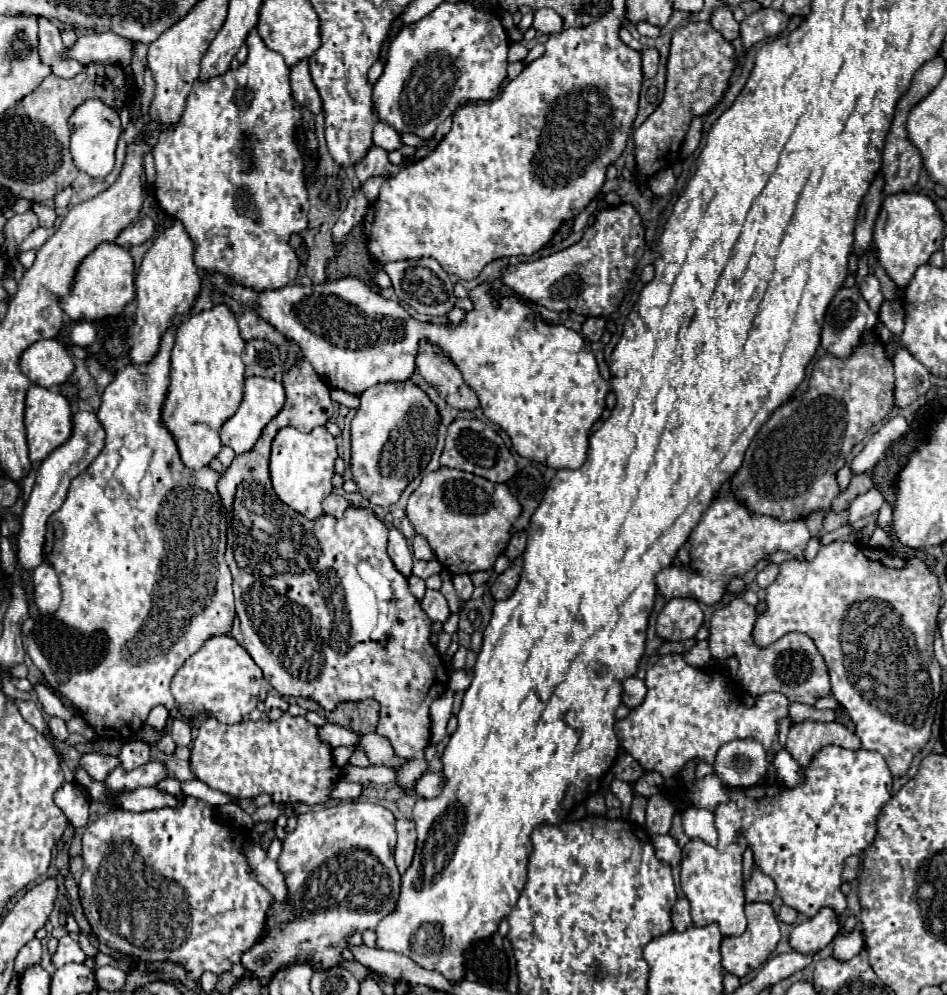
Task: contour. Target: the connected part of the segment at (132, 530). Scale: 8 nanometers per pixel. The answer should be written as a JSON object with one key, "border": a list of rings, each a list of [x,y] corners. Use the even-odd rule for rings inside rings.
{"border":[[[178,316],[174,320],[174,326],[162,338],[160,352],[148,364],[142,364],[142,366],[128,364],[124,370],[120,370],[114,376],[114,380],[102,392],[102,402],[100,402],[96,416],[98,416],[98,422],[102,424],[102,428],[106,432],[104,448],[98,454],[98,458],[80,476],[76,476],[72,480],[64,504],[60,506],[60,510],[56,510],[48,518],[48,526],[46,526],[48,532],[46,532],[44,554],[46,554],[46,560],[52,564],[52,568],[56,570],[58,580],[60,580],[60,590],[62,590],[62,602],[60,602],[60,608],[56,610],[54,616],[60,622],[64,622],[68,628],[74,628],[82,634],[102,632],[106,636],[106,656],[102,658],[102,662],[98,662],[94,666],[94,670],[84,670],[84,672],[72,674],[68,678],[68,682],[60,684],[60,692],[80,710],[82,718],[88,722],[88,726],[98,736],[114,738],[114,740],[122,740],[122,742],[126,742],[132,734],[136,734],[144,726],[144,722],[146,722],[146,718],[154,706],[162,704],[168,710],[176,710],[176,702],[174,702],[174,696],[170,692],[170,680],[176,674],[176,668],[180,668],[180,664],[184,664],[184,660],[188,656],[192,656],[192,652],[196,652],[196,648],[200,648],[200,644],[204,644],[204,640],[208,640],[208,636],[230,632],[232,618],[234,618],[232,576],[230,576],[228,564],[224,560],[226,512],[224,512],[222,500],[220,500],[218,490],[216,490],[216,482],[218,482],[220,474],[216,470],[212,470],[210,466],[204,466],[200,470],[186,468],[180,460],[174,436],[162,424],[162,406],[164,406],[168,384],[170,384],[170,350],[172,350],[172,342],[174,342],[174,332],[182,320],[184,320],[184,316]]]}

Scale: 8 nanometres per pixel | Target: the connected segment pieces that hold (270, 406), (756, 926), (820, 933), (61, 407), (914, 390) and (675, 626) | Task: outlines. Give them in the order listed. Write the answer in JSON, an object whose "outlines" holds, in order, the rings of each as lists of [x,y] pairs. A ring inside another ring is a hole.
{"outlines":[[[[260,376],[246,378],[244,400],[242,400],[240,408],[236,410],[236,414],[230,420],[226,420],[220,430],[222,444],[230,446],[236,454],[244,454],[244,452],[252,450],[252,446],[260,438],[264,426],[282,410],[282,406],[284,406],[284,388],[280,382],[276,382],[272,378],[260,378]]],[[[760,902],[746,904],[746,918],[748,918],[746,932],[742,936],[724,938],[722,944],[720,944],[724,970],[738,976],[738,978],[748,978],[748,974],[752,974],[758,966],[762,966],[768,960],[770,952],[776,948],[778,940],[780,940],[778,920],[776,920],[776,914],[774,914],[770,904],[760,904]]],[[[822,908],[814,918],[798,924],[792,930],[790,944],[794,950],[808,954],[808,952],[820,952],[828,942],[834,940],[836,932],[840,930],[838,916],[832,908]]],[[[32,384],[26,392],[26,434],[28,434],[28,448],[30,448],[30,460],[42,462],[52,450],[62,446],[72,432],[72,412],[68,400],[50,388],[42,388]]],[[[900,348],[894,356],[896,370],[896,388],[894,402],[900,408],[910,406],[914,400],[924,396],[930,390],[930,372],[916,358],[910,356],[908,350]]],[[[672,598],[658,616],[658,636],[664,640],[694,638],[702,626],[702,608],[694,598]]]]}

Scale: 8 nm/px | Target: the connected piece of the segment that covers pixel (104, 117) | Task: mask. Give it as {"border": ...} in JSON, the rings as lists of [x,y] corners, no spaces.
{"border":[[[88,98],[86,102],[82,102],[72,112],[72,116],[68,118],[68,124],[72,128],[72,134],[70,134],[70,154],[72,154],[74,166],[78,170],[90,174],[92,178],[104,178],[106,174],[110,174],[112,168],[114,168],[116,142],[118,142],[118,136],[122,132],[118,110],[108,106],[106,102],[102,102],[98,98]]]}

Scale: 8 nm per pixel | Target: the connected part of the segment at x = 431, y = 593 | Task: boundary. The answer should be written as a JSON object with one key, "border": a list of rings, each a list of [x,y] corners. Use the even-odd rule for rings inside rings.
{"border":[[[426,590],[426,596],[422,600],[422,610],[430,616],[430,620],[446,622],[446,618],[450,616],[448,602],[438,590]]]}

